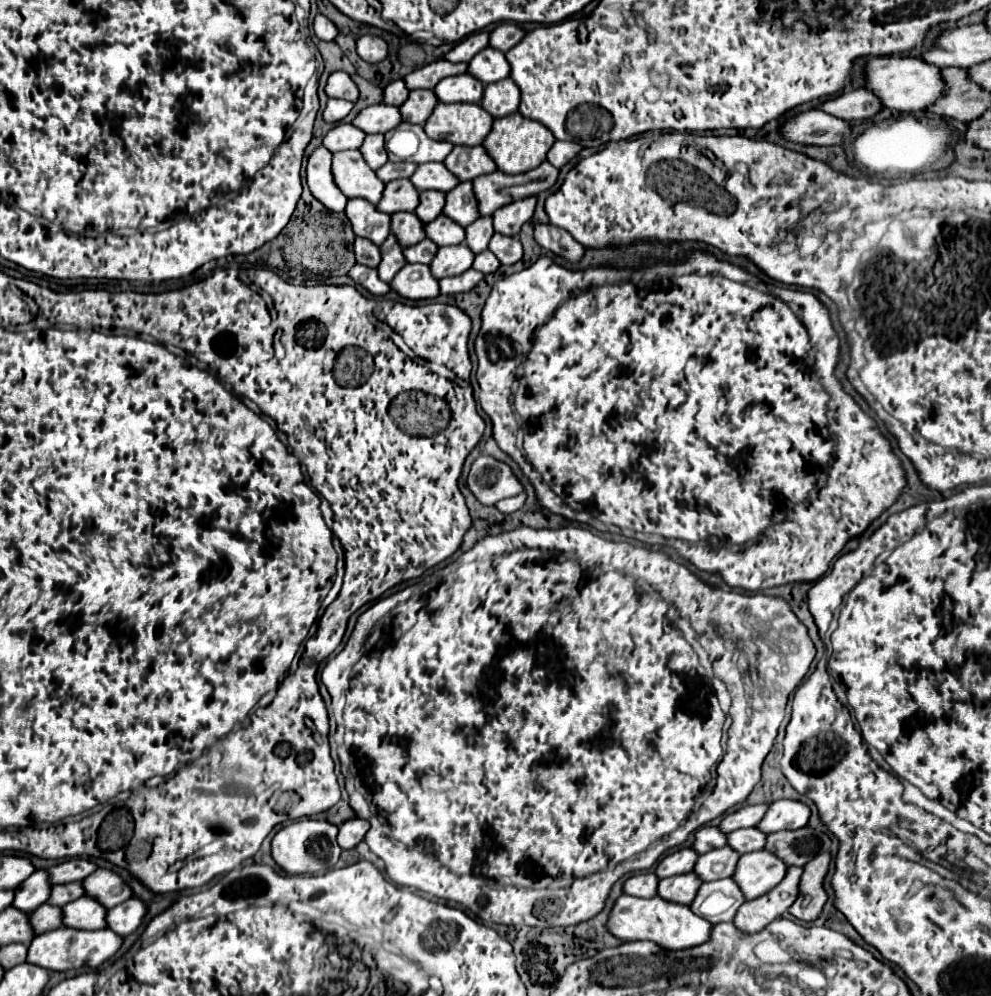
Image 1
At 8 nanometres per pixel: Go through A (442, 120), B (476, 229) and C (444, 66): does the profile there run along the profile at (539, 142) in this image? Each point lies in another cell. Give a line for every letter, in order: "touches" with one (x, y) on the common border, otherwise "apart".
A: touches (489, 132)
B: apart
C: apart

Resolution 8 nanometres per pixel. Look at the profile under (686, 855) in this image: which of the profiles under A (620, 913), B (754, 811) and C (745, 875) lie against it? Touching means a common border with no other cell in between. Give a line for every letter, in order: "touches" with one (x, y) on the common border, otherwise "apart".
A: apart
B: apart
C: apart

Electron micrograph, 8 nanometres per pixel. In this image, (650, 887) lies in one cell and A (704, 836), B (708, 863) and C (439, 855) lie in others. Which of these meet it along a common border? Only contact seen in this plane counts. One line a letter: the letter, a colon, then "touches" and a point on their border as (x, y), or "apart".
A: apart
B: apart
C: touches (641, 871)

